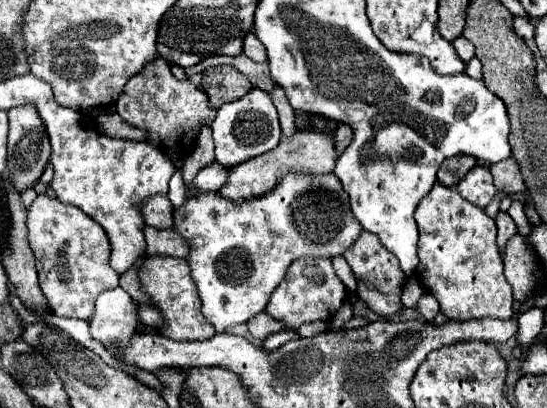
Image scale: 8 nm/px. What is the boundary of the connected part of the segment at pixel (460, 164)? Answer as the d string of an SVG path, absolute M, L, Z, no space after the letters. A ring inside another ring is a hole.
M455 155L451 159L445 159L445 163L441 165L441 169L437 173L437 179L439 179L439 183L443 183L447 187L455 187L475 165L477 165L475 157Z

